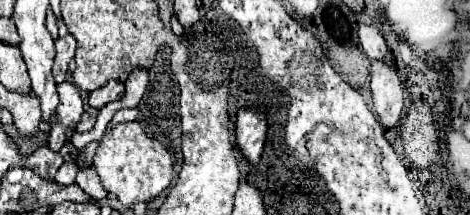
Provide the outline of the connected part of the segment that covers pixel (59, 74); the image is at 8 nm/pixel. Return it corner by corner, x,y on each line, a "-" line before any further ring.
72,34
56,40
56,58
52,68
56,84
66,80
66,68
68,68
68,62
74,58
74,52
76,52
76,38

